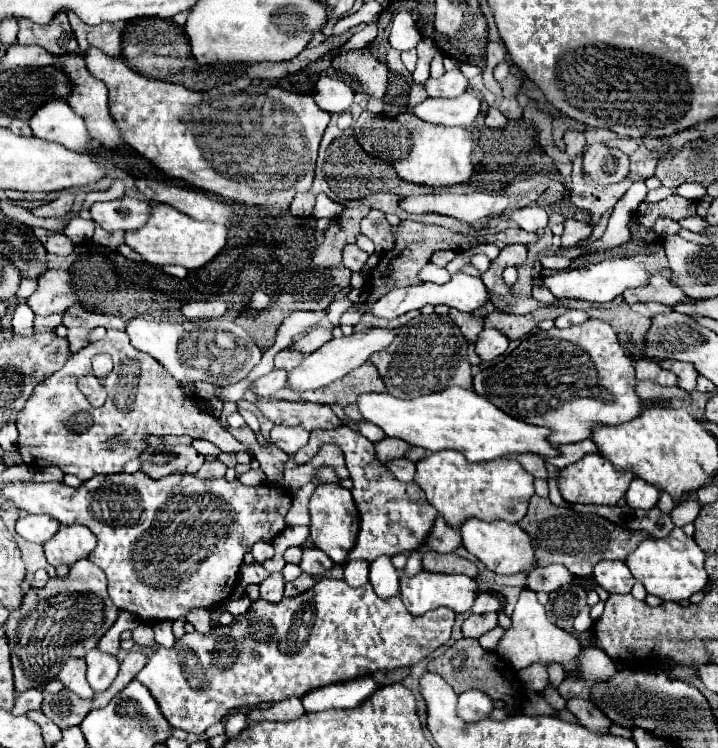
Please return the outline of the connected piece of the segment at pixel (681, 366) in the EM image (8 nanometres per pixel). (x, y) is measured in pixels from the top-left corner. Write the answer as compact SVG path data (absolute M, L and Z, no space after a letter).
M660 359L658 365L662 369L670 369L678 375L678 387L686 389L686 391L694 391L696 389L696 367L692 363L682 363L682 361L668 361L668 359Z

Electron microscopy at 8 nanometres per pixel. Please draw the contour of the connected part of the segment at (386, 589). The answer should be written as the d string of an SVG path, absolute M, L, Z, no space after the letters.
M378 557L370 563L370 583L378 597L398 595L398 571L390 563L390 557Z

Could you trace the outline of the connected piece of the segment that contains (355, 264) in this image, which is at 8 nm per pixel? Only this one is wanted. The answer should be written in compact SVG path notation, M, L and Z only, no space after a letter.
M354 243L344 247L344 267L348 267L350 271L362 271L366 259L368 259L368 253L358 249Z

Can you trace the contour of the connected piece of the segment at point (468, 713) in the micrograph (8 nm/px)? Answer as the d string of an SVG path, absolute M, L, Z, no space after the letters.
M468 689L458 697L458 715L468 723L488 719L492 711L494 711L492 697L484 695L484 691L480 689Z

